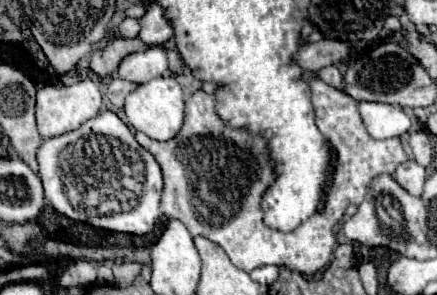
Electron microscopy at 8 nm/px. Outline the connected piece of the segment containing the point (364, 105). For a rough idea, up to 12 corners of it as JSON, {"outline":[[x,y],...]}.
{"outline":[[360,102],[372,138],[386,140],[410,130],[400,106]]}

